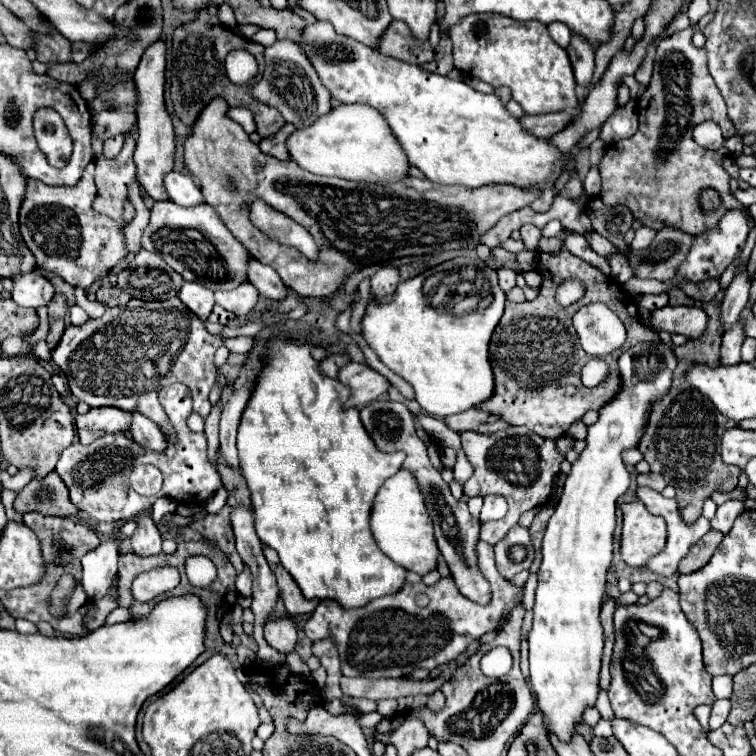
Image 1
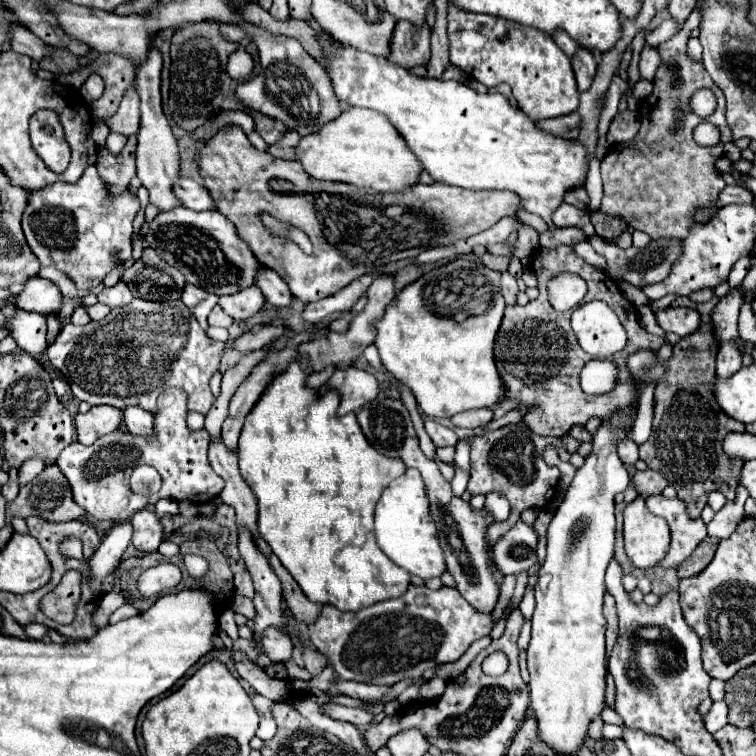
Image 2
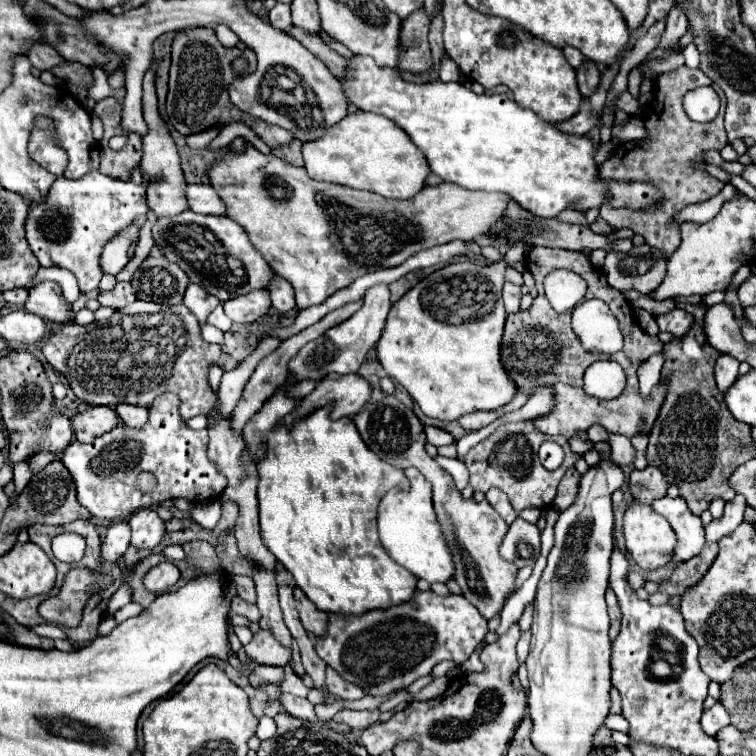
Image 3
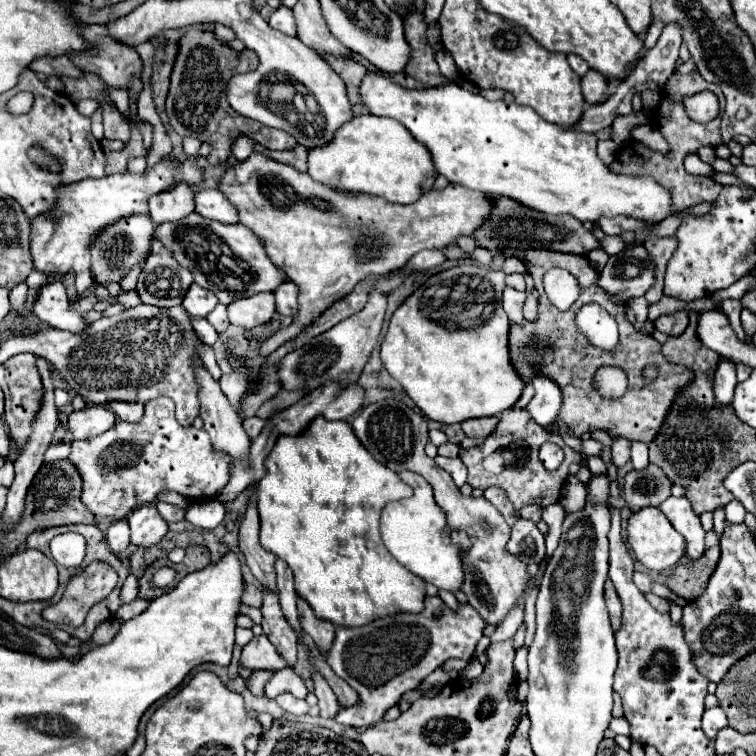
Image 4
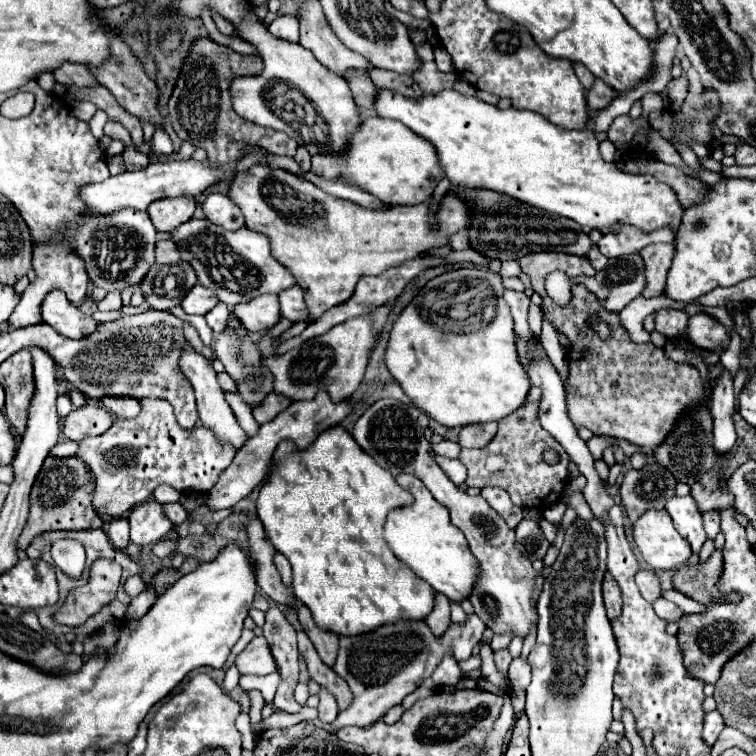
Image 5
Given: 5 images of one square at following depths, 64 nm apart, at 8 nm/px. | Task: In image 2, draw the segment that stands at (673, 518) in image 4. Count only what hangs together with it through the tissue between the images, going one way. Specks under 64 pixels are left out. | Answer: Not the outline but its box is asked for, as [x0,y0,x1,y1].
[646,496,706,568]

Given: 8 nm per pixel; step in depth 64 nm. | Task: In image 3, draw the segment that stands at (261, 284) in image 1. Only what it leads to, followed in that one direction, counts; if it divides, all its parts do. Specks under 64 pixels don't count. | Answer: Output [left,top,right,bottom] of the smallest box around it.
[268,276,296,312]

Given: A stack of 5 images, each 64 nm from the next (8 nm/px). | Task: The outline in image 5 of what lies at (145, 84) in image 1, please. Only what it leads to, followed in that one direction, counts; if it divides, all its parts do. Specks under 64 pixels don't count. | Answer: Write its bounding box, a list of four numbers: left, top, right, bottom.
[148,198,196,234]

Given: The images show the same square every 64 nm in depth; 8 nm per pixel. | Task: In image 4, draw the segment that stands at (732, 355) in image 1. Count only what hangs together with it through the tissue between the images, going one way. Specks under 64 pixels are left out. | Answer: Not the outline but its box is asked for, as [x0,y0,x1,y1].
[714,360,736,408]

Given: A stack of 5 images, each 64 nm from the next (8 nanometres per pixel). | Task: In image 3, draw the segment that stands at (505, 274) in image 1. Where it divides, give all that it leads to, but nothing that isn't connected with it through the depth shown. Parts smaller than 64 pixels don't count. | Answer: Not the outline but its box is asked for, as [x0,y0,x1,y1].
[502,282,522,314]

